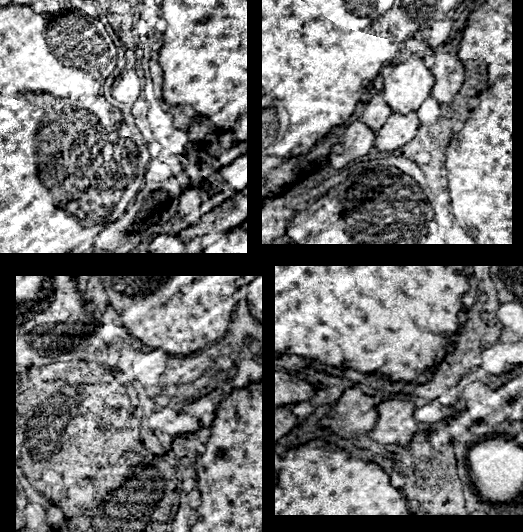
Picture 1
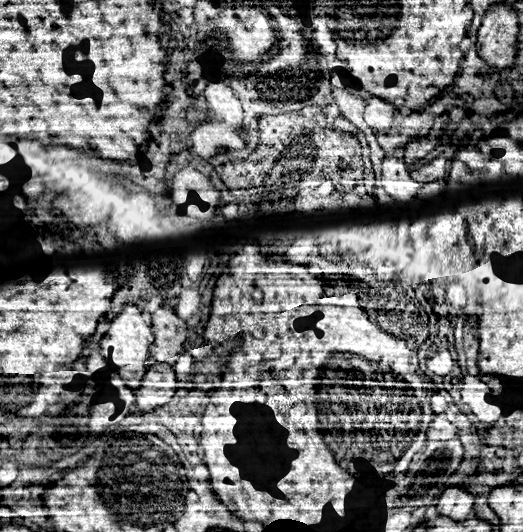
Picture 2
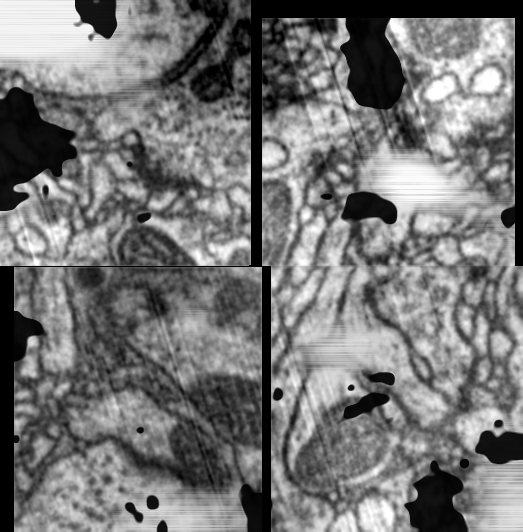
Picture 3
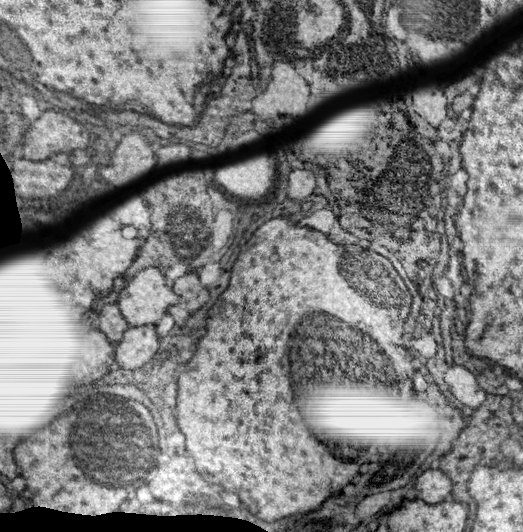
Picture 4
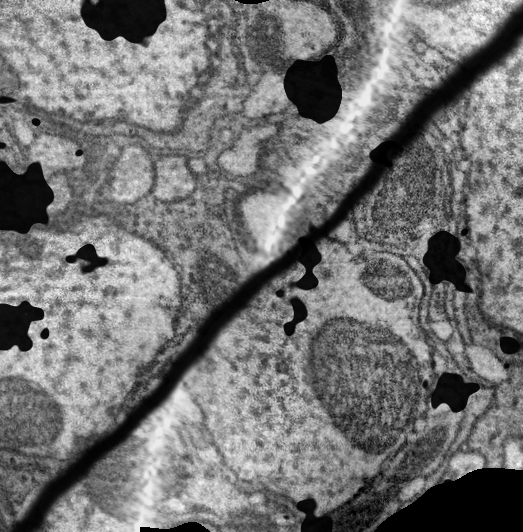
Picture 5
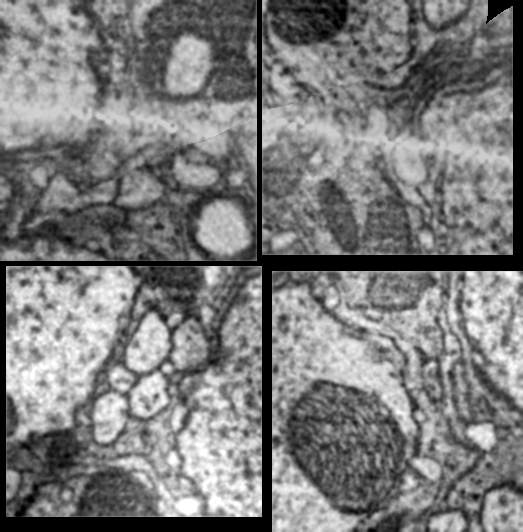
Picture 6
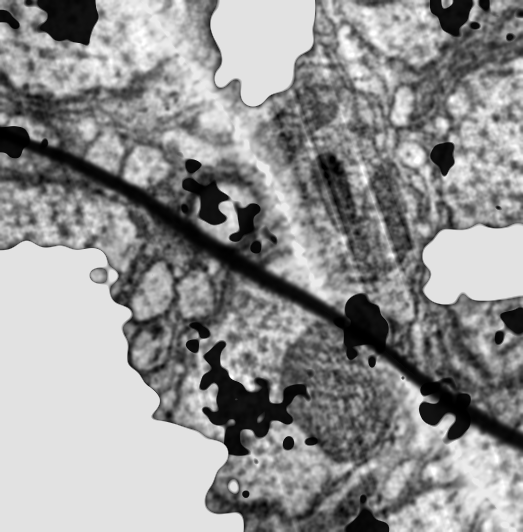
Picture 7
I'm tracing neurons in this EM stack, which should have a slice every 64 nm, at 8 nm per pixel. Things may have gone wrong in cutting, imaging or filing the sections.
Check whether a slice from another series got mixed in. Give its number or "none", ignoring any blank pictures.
3

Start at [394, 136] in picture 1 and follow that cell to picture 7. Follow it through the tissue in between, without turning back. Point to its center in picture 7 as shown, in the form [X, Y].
[150, 351]

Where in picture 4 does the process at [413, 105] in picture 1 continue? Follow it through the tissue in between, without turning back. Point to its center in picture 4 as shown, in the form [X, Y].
[148, 298]

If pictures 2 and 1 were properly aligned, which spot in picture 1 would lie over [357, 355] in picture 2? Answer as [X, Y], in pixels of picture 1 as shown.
[45, 89]

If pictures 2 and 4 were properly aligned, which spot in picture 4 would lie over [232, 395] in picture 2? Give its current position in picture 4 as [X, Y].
[211, 362]

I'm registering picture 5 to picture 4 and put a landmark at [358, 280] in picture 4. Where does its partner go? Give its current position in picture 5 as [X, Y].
[376, 285]

